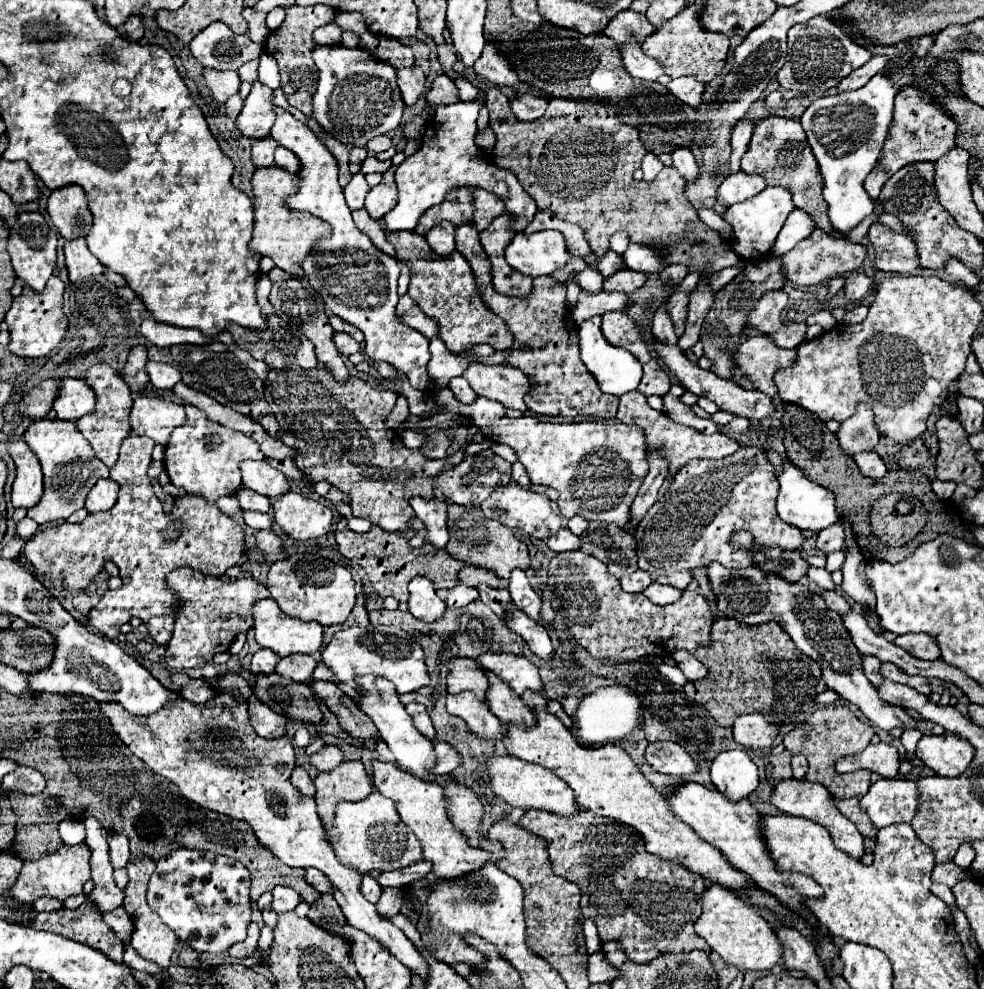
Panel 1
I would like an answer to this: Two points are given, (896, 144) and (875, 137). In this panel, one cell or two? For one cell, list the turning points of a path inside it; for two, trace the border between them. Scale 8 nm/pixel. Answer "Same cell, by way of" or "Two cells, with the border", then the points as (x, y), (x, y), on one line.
Two cells, with the border (868, 177), (877, 164), (879, 155), (889, 136), (889, 131), (893, 126), (895, 102)

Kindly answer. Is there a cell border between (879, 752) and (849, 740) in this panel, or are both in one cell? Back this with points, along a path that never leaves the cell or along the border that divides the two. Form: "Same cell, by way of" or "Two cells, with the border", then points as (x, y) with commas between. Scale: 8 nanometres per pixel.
Two cells, with the border (872, 742), (863, 751), (859, 751), (859, 754), (847, 755), (835, 763), (835, 771), (840, 774), (862, 770), (872, 773)

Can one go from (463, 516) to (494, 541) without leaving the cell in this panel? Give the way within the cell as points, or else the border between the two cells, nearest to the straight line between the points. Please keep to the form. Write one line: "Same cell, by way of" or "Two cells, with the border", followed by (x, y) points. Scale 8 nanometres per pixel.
Same cell, by way of (477, 531)

